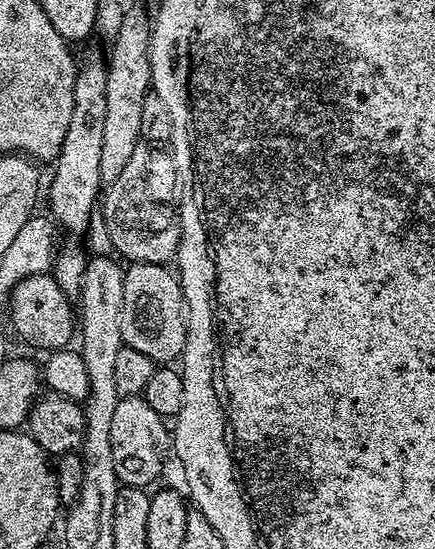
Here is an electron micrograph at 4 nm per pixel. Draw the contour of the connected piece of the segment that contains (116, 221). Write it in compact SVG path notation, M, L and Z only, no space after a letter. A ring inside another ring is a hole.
M144 143L135 146L134 154L127 161L127 166L119 178L108 185L103 192L103 215L107 230L110 232L112 251L118 257L126 256L126 261L135 264L164 264L168 265L176 257L177 247L181 245L181 217L168 204L160 204L151 198L151 190L147 190L147 162L150 149Z

